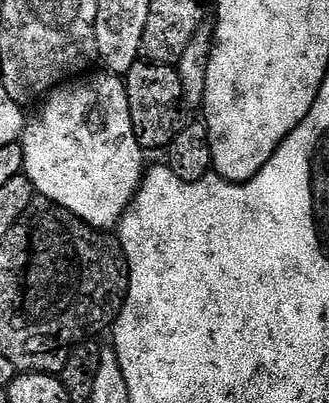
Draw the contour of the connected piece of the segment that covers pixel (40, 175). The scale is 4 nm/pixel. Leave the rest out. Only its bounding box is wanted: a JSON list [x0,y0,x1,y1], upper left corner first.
[20,73,144,230]

